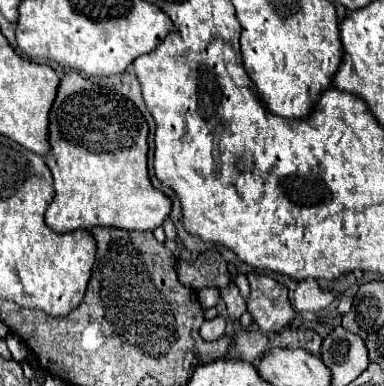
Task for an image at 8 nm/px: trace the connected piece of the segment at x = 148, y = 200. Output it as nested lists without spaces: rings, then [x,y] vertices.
[[[75,71],[61,77],[53,109],[49,113],[49,145],[51,151],[45,163],[55,181],[55,197],[45,213],[45,223],[55,233],[69,233],[93,227],[117,227],[125,231],[153,231],[159,227],[171,209],[171,201],[155,191],[147,173],[147,133],[149,127],[141,111],[121,93],[101,87]]]

